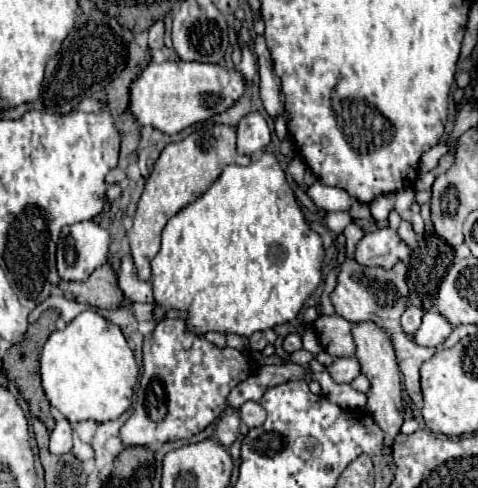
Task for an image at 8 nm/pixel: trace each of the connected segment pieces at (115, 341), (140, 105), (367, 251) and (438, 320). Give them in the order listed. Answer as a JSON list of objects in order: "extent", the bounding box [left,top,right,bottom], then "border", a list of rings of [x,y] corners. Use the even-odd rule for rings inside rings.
[{"extent":[40,298,138,424],"border":[[[66,298],[66,315],[67,313],[73,314],[72,320],[67,323],[64,330],[56,330],[50,334],[40,354],[40,376],[44,394],[50,400],[50,406],[60,410],[72,424],[82,420],[94,422],[116,420],[132,404],[132,394],[138,380],[138,364],[134,352],[128,346],[122,330],[116,324],[102,318],[96,308],[91,306],[82,308],[78,302]]]},{"extent":[130,62,248,134],"border":[[[162,62],[148,64],[130,86],[130,112],[146,126],[154,126],[166,134],[176,134],[192,124],[204,122],[214,114],[226,112],[248,90],[248,80],[236,68],[200,62]]]},{"extent":[354,228,410,270],"border":[[[380,228],[360,238],[354,250],[354,260],[362,266],[378,266],[384,270],[394,268],[398,262],[408,262],[410,248],[400,242],[392,228]]]},{"extent":[414,310,452,346],"border":[[[428,310],[422,318],[420,330],[414,334],[414,340],[420,346],[442,346],[444,340],[452,334],[450,322],[436,310]]]}]

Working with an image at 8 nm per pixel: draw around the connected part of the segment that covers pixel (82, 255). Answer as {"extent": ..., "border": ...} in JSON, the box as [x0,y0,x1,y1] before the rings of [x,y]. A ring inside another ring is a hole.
{"extent":[56,220,108,282],"border":[[[92,220],[66,226],[60,234],[56,264],[62,280],[82,282],[108,260],[108,232]]]}

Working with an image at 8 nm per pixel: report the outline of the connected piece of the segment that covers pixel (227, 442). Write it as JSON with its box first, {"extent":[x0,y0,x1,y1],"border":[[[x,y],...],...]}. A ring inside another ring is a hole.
{"extent":[216,410,240,446],"border":[[[230,410],[230,414],[222,414],[220,420],[218,420],[218,426],[216,426],[216,438],[222,446],[232,446],[234,440],[238,438],[238,430],[240,430],[240,414],[238,410]]]}

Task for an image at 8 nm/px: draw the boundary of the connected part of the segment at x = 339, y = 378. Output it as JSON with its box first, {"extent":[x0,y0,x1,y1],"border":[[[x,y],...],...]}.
{"extent":[328,356,360,384],"border":[[[342,356],[342,358],[334,358],[334,362],[328,366],[328,372],[334,382],[350,384],[360,374],[360,364],[354,356]]]}

